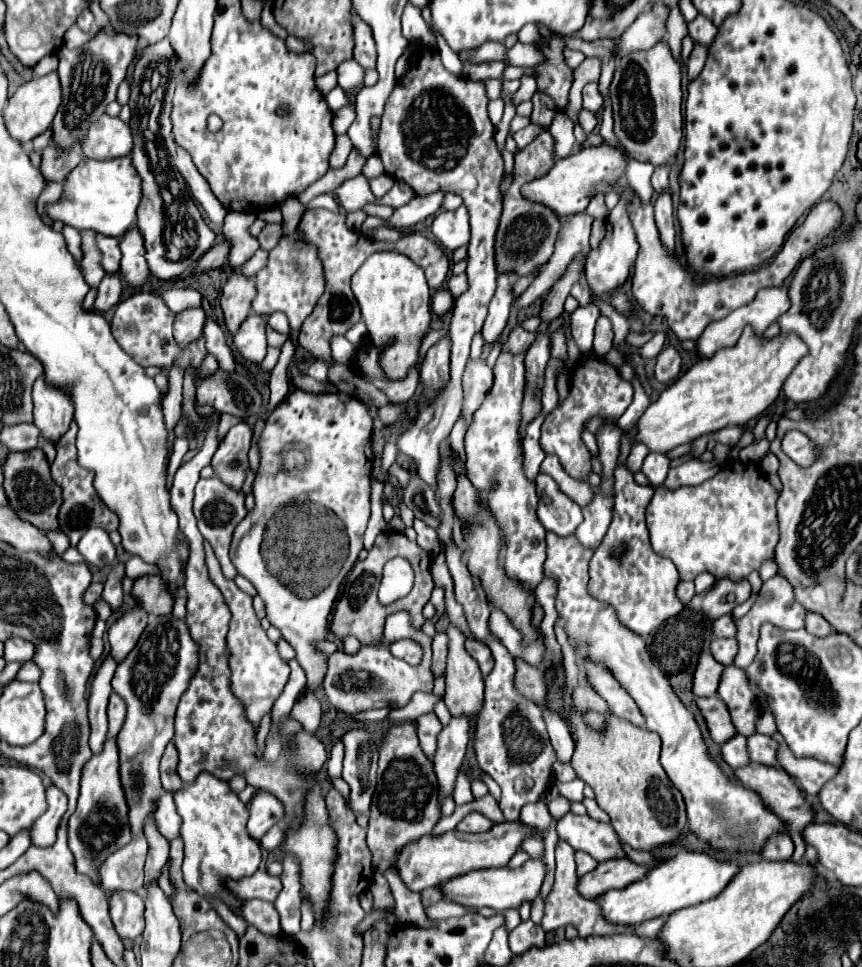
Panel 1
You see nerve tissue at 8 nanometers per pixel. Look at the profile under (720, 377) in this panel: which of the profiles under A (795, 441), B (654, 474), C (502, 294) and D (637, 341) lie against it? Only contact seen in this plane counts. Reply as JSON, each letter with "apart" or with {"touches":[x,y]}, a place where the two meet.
{"A":"apart","B":{"touches":[658,452]},"C":"apart","D":"apart"}

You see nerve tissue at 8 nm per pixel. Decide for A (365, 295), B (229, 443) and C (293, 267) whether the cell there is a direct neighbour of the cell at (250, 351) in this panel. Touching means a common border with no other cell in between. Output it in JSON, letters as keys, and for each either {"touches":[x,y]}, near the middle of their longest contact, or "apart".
{"A":"apart","B":"apart","C":{"touches":[258,314]}}

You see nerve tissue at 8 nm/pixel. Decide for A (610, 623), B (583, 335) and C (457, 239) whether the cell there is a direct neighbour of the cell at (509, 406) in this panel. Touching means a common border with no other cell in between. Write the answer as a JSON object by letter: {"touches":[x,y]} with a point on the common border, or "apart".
{"A":{"touches":[546,553]},"B":"apart","C":"apart"}

